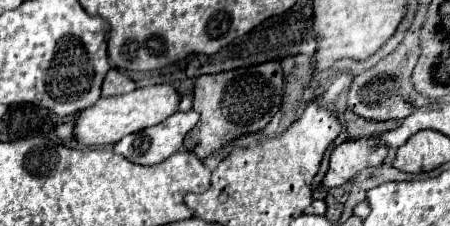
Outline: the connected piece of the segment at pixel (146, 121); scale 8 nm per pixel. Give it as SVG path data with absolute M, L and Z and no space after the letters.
M148 86L148 88L136 88L134 92L126 96L112 96L112 98L100 98L96 104L82 110L74 122L74 140L78 140L84 146L106 146L116 144L120 138L140 132L144 128L156 126L158 122L164 122L170 114L178 110L180 96L172 86Z

